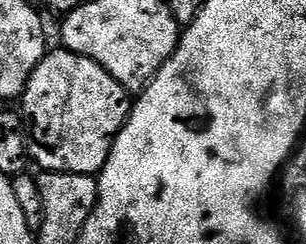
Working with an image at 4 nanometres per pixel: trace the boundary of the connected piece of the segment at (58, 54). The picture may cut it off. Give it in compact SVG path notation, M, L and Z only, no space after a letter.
M64 48L50 49L26 82L19 97L19 113L25 128L25 143L29 157L41 165L42 171L67 172L68 174L100 175L117 133L125 127L131 109L131 94L95 60L73 54Z

